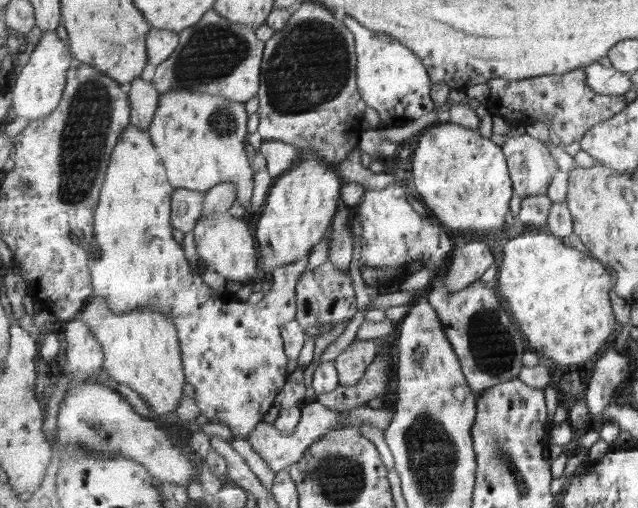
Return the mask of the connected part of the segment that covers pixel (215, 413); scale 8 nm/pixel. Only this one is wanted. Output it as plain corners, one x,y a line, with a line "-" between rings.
135,124
127,126
111,157
96,212
95,237
99,256
90,258
95,288
93,297
105,299
113,313
153,309
169,314
179,330
186,380
194,386
200,413
210,423
226,425
234,436
246,437
265,419
290,376
287,371
290,357
286,352
282,325
289,321
289,317
296,318
298,314
296,287
306,272
309,259
304,257
273,271
270,277
274,288
256,300
241,302
231,296
214,294
202,283
201,274
193,273
183,247
173,237
171,196
176,189
187,187
173,185
169,167
163,161
163,151
159,151
159,143
155,143
151,135
151,125
147,130

